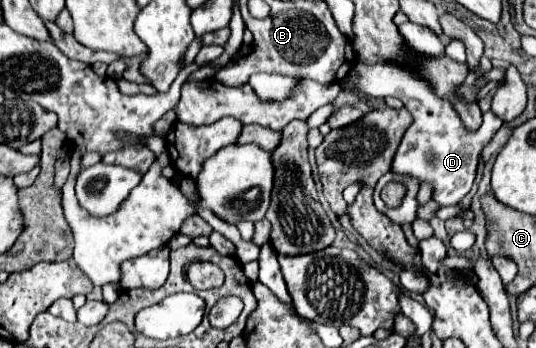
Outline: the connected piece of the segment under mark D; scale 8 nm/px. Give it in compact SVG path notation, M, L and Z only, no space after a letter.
M384 61L376 65L356 63L348 73L348 81L342 81L340 85L344 91L350 91L354 95L398 97L404 103L404 107L412 113L414 123L404 133L404 139L392 163L392 171L402 175L412 175L420 181L430 181L434 185L432 199L436 199L442 207L458 205L464 199L464 195L472 189L480 151L502 125L502 119L498 119L498 115L486 111L480 129L466 131L464 123L460 121L458 113L454 111L448 99L438 97L434 87L430 87L426 79L422 79L422 75L418 75L414 69L402 69L402 65L396 65L392 61Z

